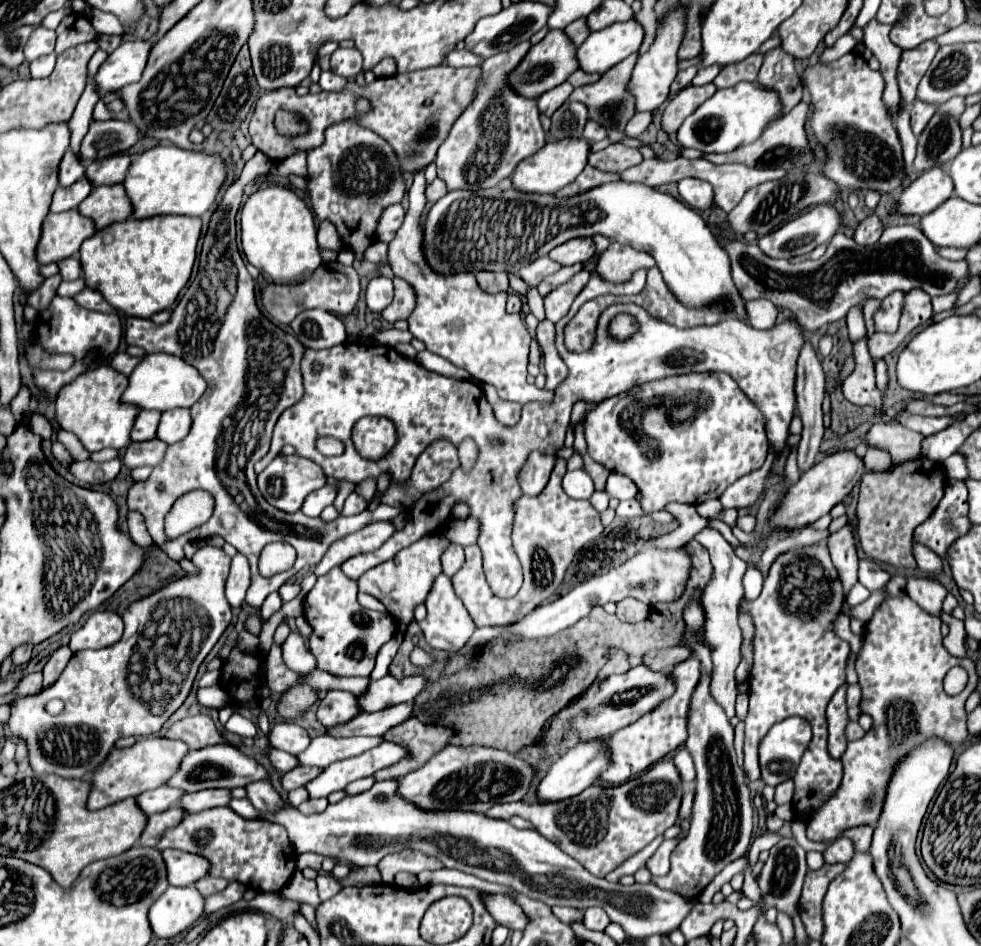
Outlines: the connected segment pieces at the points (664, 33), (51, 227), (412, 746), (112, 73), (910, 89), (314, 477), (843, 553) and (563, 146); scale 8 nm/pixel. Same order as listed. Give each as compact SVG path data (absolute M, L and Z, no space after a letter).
M678 10L670 16L666 16L666 20L658 26L658 34L654 44L650 46L650 50L638 58L634 70L632 70L632 78L628 82L628 90L634 96L636 102L636 112L654 112L658 106L662 106L668 100L668 90L672 80L678 74L678 46L680 40L684 36L684 12Z
M78 210L46 216L42 240L36 252L38 264L60 262L68 256L76 256L80 244L94 234L96 234L94 220L82 216Z
M418 718L406 720L406 724L400 724L398 728L392 728L384 734L388 742L396 742L408 748L410 756L406 760L400 760L398 764L376 772L376 780L392 780L402 778L408 772L420 768L426 764L434 754L438 754L444 746L448 746L448 740L454 736L454 730L448 726L436 726L436 724L422 724Z
M148 40L122 42L98 70L96 84L100 96L104 98L110 92L122 90L130 82L138 82L148 62L150 50L152 42Z
M926 40L914 50L904 50L904 56L898 66L898 84L906 106L912 106L916 102L916 88L922 76L926 74L928 66L932 64L936 52L938 52L938 44L934 40Z
M298 454L294 456L278 456L270 462L270 466L258 474L258 488L262 492L262 496L266 498L268 504L272 504L278 510L284 512L296 512L302 506L302 500L312 492L318 490L326 484L326 476L324 472L318 468L318 464L314 464L312 460L306 460Z
M844 526L840 532L828 536L826 544L828 544L828 552L830 552L832 564L838 572L838 580L842 584L842 594L844 594L844 600L846 600L852 586L858 582L858 576L856 576L858 554L856 554L854 538L852 538L852 528Z
M562 140L562 142L546 142L546 146L522 160L512 172L512 188L518 192L532 192L532 194L556 194L564 186L576 180L576 176L582 172L582 168L588 164L588 142L586 140Z

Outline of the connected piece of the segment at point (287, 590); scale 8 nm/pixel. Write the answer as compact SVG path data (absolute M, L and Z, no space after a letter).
M286 582L286 584L278 590L278 594L282 596L284 602L294 600L296 596L300 596L300 592L302 592L302 586L296 586L296 582Z

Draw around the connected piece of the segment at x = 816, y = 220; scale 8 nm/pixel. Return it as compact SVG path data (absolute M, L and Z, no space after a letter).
M818 204L808 208L804 214L800 214L798 218L790 220L788 224L784 224L782 228L766 234L760 238L758 246L762 248L762 252L766 252L772 258L792 258L792 256L804 256L810 254L816 246L826 244L832 240L832 236L842 228L842 214L834 204Z

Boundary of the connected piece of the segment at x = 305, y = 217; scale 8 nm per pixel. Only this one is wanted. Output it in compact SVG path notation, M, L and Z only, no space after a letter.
M270 186L254 192L241 208L240 223L246 260L274 284L302 282L322 264L314 214L292 190Z

